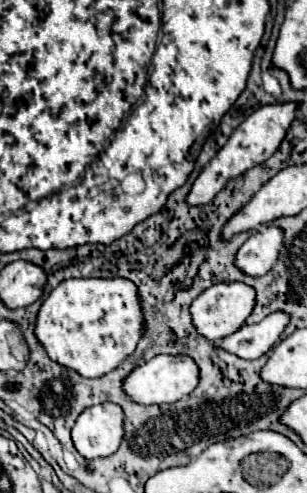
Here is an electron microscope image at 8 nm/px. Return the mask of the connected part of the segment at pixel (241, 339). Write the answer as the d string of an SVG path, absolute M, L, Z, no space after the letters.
M273 312L255 326L241 326L237 332L215 342L217 348L223 348L239 358L259 358L263 356L277 340L283 328L289 324L289 316L283 312Z

